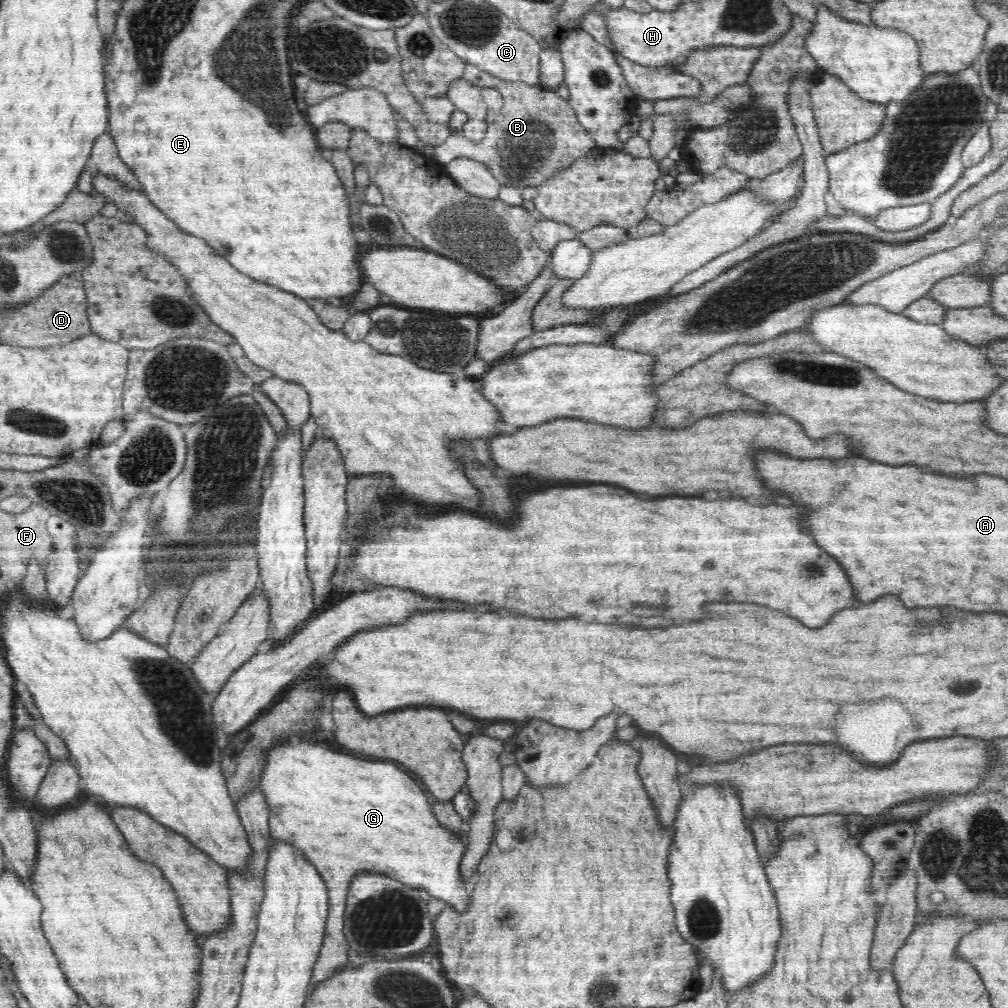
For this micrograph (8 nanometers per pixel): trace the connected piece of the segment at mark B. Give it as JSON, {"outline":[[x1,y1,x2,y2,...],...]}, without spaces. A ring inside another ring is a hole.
{"outline":[[469,62,465,63,462,77,474,85,498,89,504,104,487,125,484,140,472,142,456,130,446,138,446,142,436,146,432,158,438,163,446,166,452,160,464,156,484,163,502,187,522,190,526,186,537,187,560,170,571,167,597,146,592,133,579,123,571,104,554,90,514,80,500,80]]}

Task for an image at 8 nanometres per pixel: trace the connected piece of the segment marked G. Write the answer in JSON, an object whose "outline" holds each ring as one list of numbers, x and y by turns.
{"outline":[[286,741,268,750,261,776,256,788,261,788,268,794,266,803,270,812,270,840,285,840,296,846,296,851,302,853,304,859,308,859,307,861,317,868,327,885,327,923,324,940,313,967,311,992,314,992,320,983,328,982,332,976,336,976,348,964,349,944,343,931,343,916,347,904,347,888,358,874,386,874,401,883,410,884,410,887,424,888,430,896,448,900,456,908,457,914,466,912,470,890,466,890,462,882,464,876,460,866,468,846,464,846,454,836,456,831,440,823,426,798,426,792,416,784,416,778,410,778,410,774,406,774,404,768,398,768,392,762,370,762,348,754,332,752,322,744,290,744]]}

